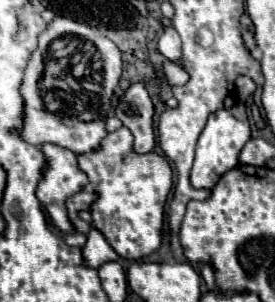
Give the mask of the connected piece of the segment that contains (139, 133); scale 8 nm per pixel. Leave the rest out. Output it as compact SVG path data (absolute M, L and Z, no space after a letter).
M134 82L118 100L116 118L134 136L136 152L152 152L156 146L154 134L154 104L144 82Z

